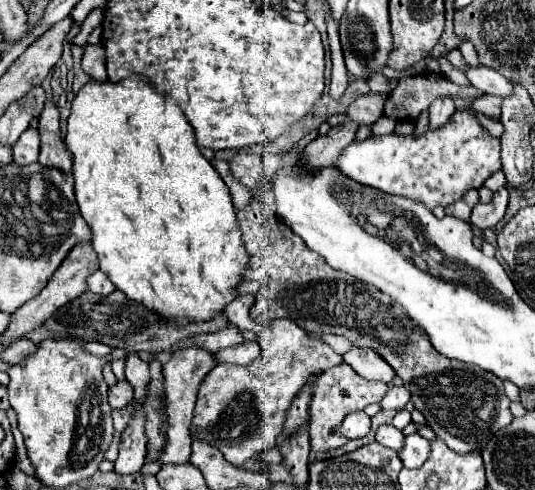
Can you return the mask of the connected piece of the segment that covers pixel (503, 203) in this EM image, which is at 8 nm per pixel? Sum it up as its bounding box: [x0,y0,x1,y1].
[471,189,509,229]

